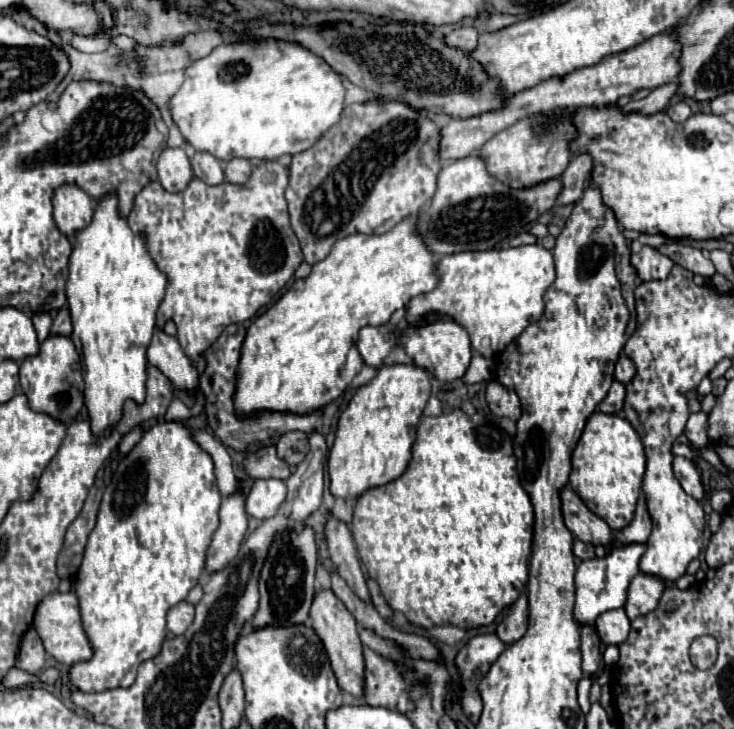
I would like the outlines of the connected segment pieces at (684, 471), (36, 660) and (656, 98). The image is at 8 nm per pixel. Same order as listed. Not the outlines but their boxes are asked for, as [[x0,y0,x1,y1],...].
[[673,457,703,499],[15,627,45,673],[623,83,679,115]]

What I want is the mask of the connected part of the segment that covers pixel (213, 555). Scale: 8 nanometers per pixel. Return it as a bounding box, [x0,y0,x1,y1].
[207,487,247,573]

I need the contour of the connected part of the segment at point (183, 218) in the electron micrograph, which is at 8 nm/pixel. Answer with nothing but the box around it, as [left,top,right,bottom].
[127,161,303,371]

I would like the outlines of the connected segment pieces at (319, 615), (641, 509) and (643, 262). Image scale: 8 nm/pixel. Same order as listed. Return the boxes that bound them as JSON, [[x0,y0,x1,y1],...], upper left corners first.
[[309,589,363,697],[623,495,653,543],[631,247,673,281]]

